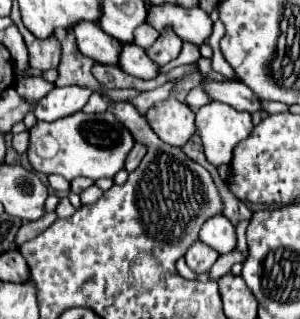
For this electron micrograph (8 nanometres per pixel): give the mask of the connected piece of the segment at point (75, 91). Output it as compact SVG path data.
M77 86L53 88L45 98L37 102L37 106L33 108L33 114L37 116L37 120L53 122L57 118L79 112L87 104L91 94L93 92L89 88L77 88Z

